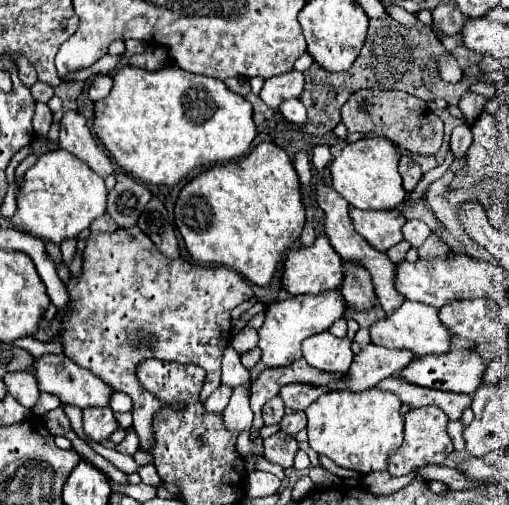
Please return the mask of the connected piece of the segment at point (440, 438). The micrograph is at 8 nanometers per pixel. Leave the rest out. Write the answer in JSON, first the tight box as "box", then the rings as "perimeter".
{"box":[388,406,454,476],"perimeter":[[[424,406],[424,408],[418,408],[418,410],[410,410],[404,420],[406,420],[404,442],[388,458],[388,472],[392,476],[404,476],[404,474],[410,474],[410,472],[414,472],[416,468],[422,468],[422,466],[442,464],[450,456],[454,446],[452,446],[452,438],[446,432],[448,418],[438,406]]]}

